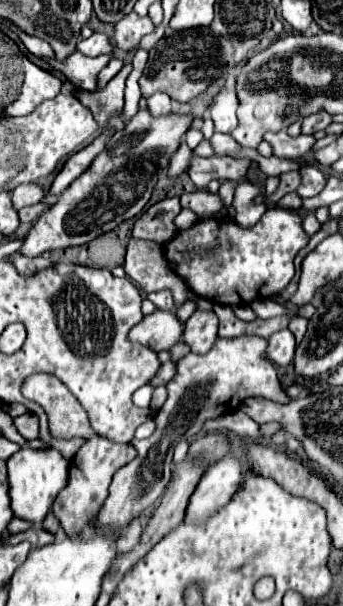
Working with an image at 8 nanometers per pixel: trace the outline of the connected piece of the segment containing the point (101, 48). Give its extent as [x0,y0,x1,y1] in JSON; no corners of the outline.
[77,33,115,57]

